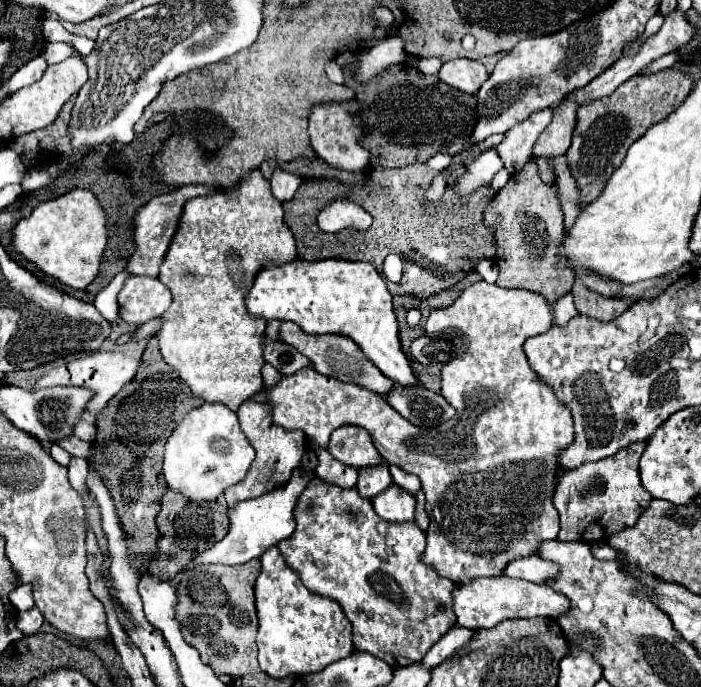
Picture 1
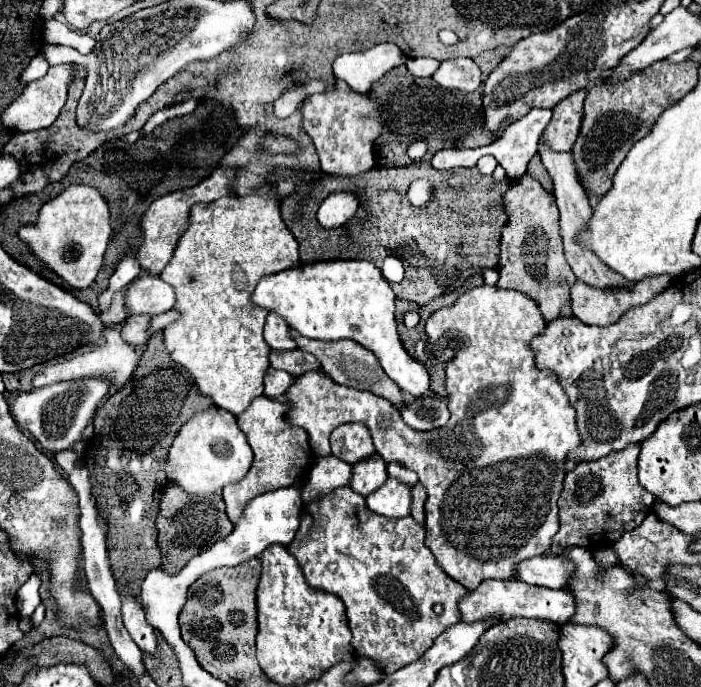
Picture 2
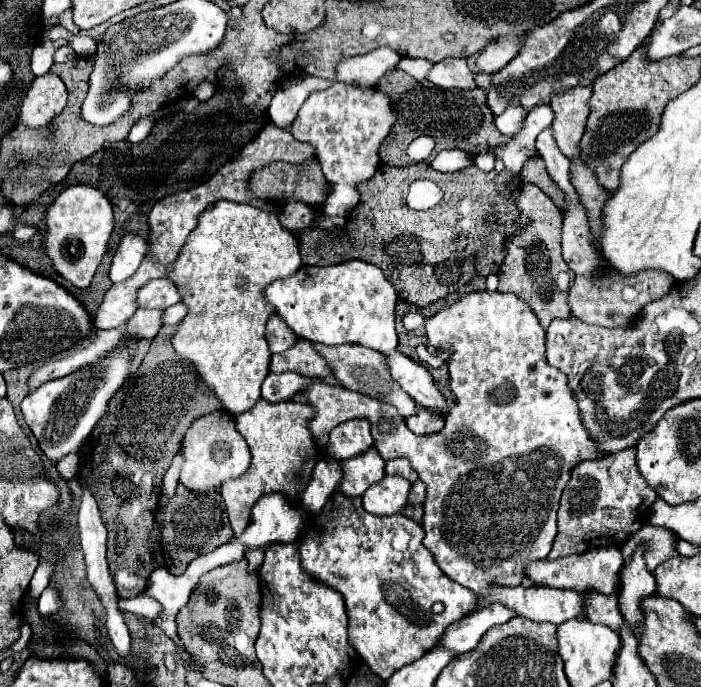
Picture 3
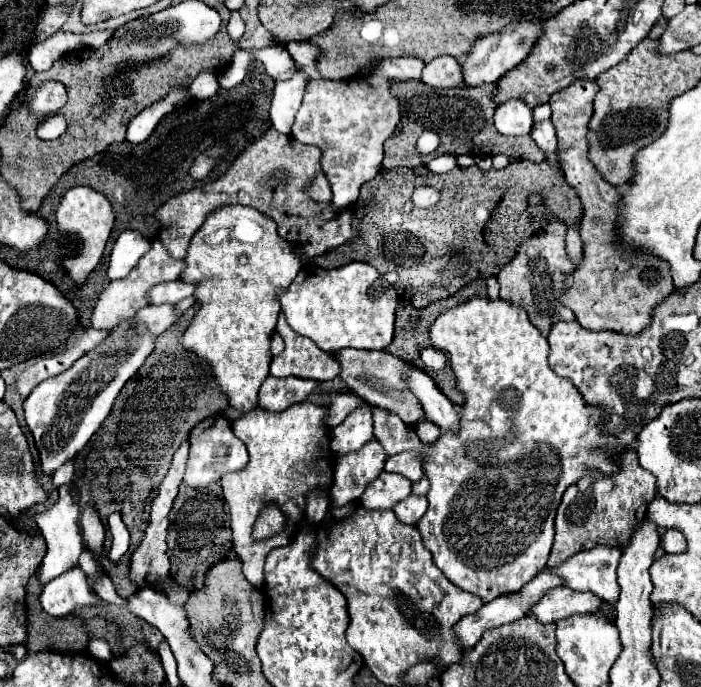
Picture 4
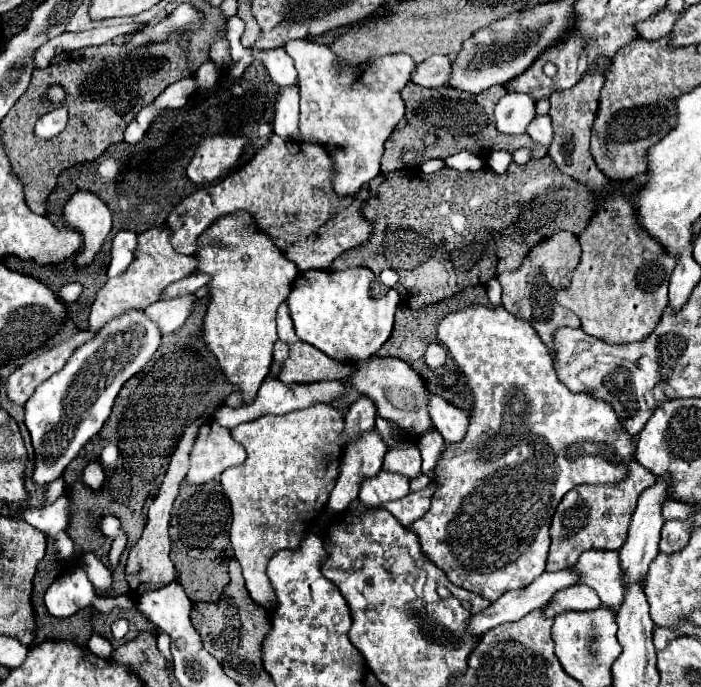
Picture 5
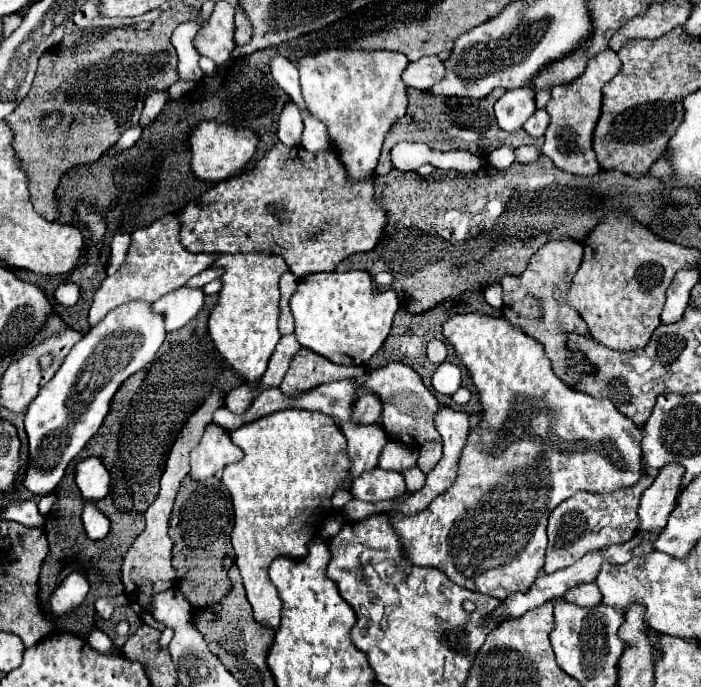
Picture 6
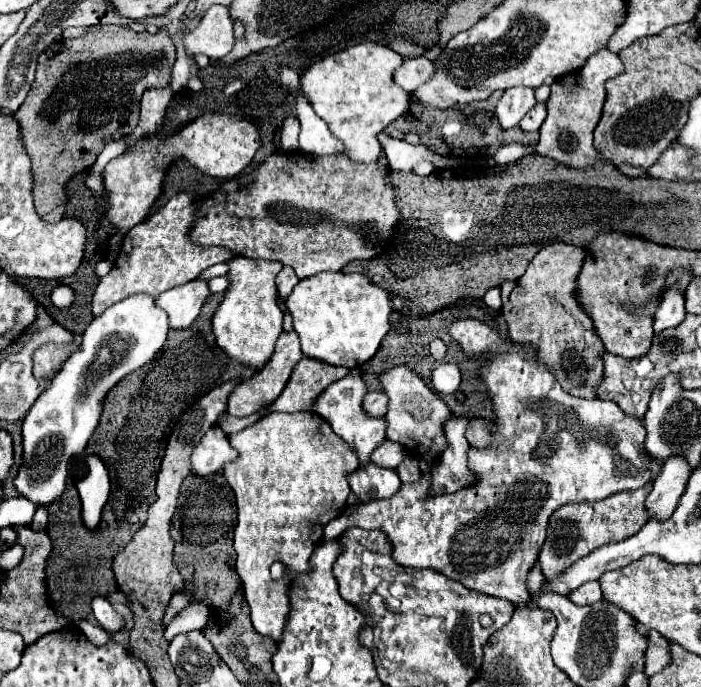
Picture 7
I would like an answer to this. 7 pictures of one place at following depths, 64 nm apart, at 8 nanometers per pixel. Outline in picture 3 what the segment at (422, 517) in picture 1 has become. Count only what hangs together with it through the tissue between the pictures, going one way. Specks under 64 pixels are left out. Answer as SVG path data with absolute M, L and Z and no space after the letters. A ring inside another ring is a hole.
M418 480L410 488L410 504L422 504L424 498L426 498L426 486L422 480Z

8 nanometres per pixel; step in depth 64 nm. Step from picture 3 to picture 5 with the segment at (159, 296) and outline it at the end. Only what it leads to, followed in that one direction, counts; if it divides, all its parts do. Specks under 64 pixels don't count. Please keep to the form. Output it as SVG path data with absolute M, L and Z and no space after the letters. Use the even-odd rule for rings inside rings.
M198 274L198 276L186 276L184 280L178 280L176 284L170 284L160 298L166 300L168 296L182 296L182 294L194 294L198 288L202 288L206 282L210 280L210 276L206 274Z

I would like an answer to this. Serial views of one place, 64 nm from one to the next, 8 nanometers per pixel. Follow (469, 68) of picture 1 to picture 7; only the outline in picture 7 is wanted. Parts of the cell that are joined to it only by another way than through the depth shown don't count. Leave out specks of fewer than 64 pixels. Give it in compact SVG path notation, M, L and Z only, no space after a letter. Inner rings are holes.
M418 56L412 60L404 60L404 64L394 72L394 80L406 92L414 92L420 84L426 84L436 74L436 66L430 58Z

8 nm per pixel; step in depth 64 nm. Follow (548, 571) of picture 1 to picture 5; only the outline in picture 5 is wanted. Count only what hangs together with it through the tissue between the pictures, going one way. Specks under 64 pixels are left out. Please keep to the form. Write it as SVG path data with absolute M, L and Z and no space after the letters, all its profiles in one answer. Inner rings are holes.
M588 550L572 566L580 574L578 584L596 590L604 606L618 608L624 598L624 584L620 580L620 564L616 550Z

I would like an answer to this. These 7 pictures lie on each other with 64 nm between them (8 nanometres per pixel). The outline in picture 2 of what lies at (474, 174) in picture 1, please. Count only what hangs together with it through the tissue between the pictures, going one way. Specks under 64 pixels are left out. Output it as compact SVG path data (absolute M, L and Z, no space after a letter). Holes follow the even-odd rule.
M482 156L482 158L478 160L478 164L476 164L478 172L484 174L484 176L490 176L490 174L496 170L496 166L498 166L498 162L496 162L494 156Z

